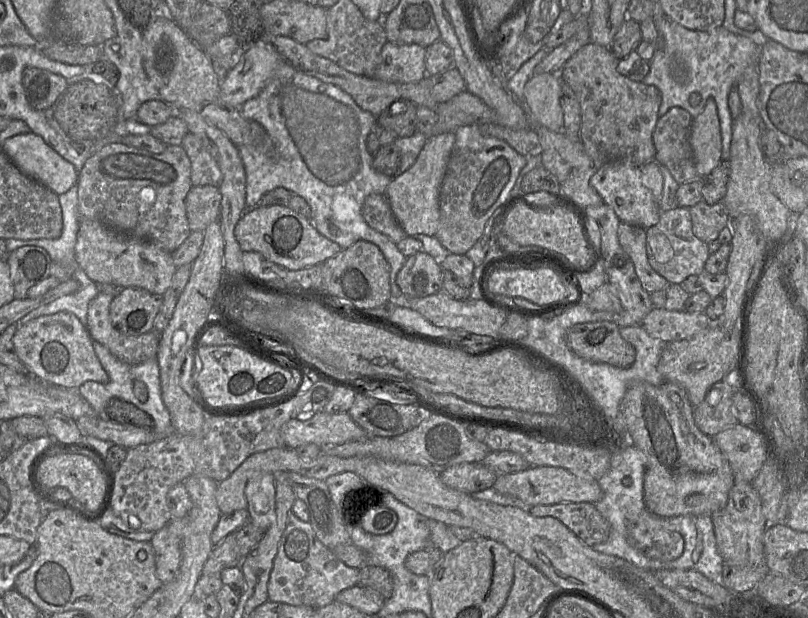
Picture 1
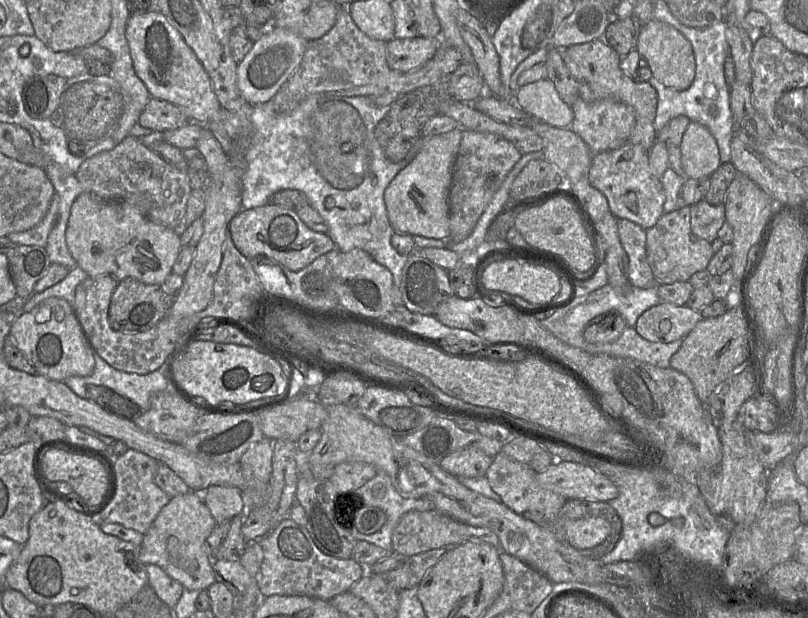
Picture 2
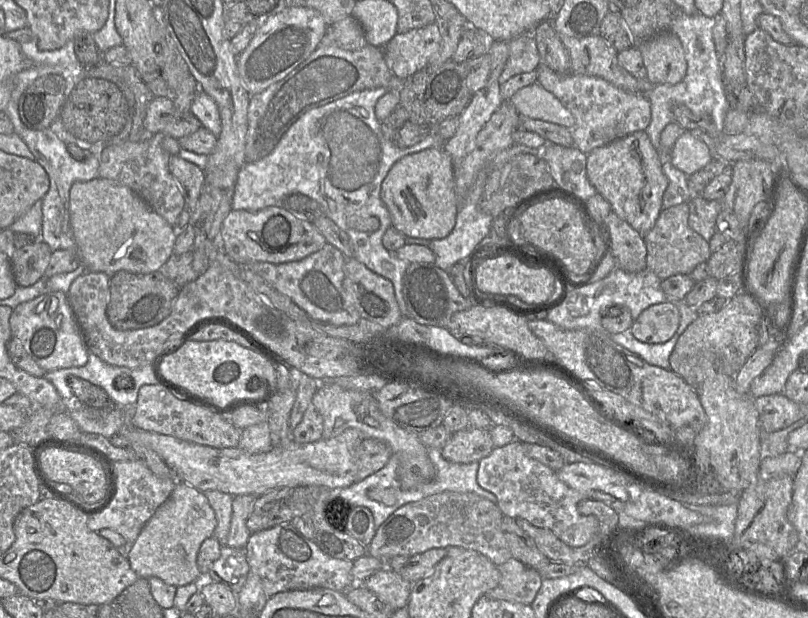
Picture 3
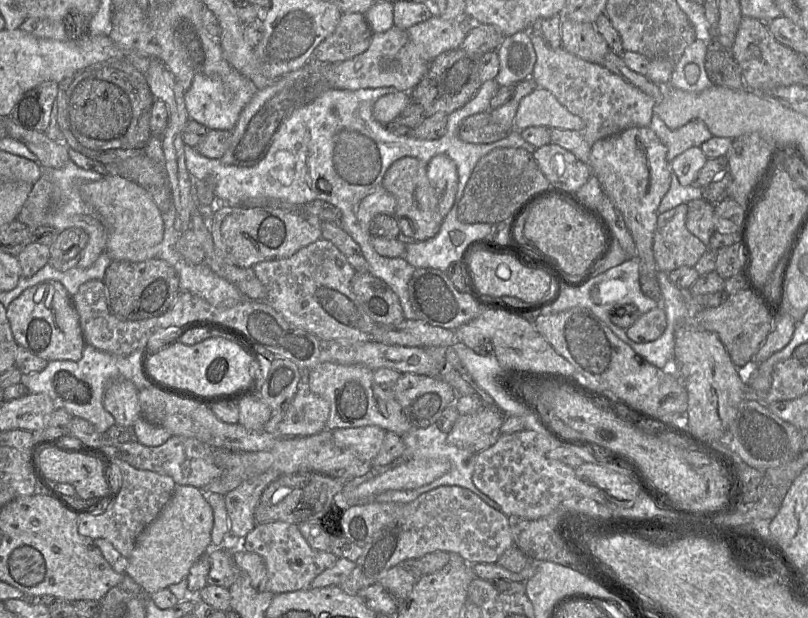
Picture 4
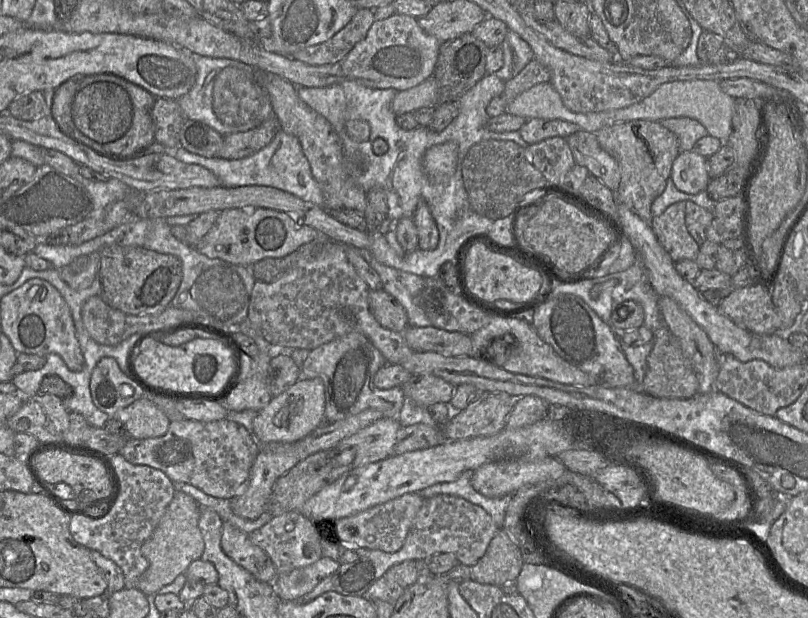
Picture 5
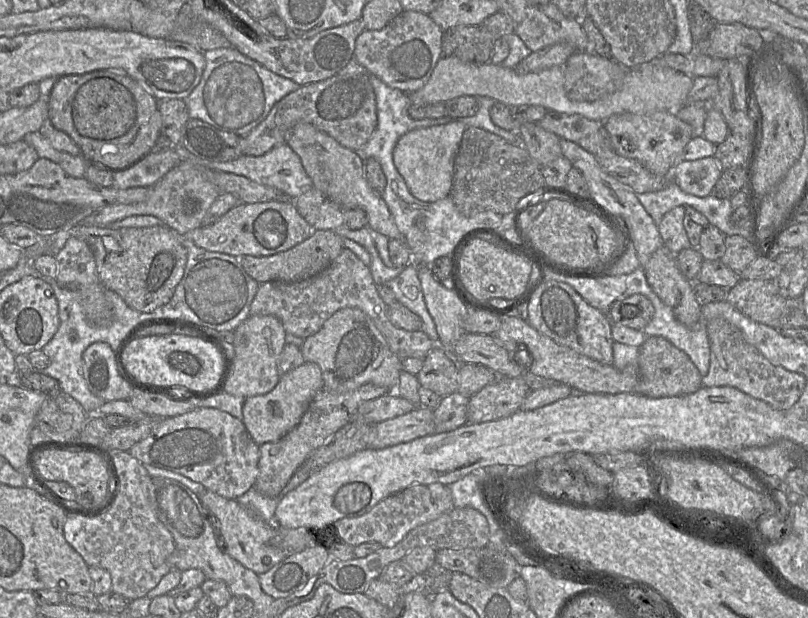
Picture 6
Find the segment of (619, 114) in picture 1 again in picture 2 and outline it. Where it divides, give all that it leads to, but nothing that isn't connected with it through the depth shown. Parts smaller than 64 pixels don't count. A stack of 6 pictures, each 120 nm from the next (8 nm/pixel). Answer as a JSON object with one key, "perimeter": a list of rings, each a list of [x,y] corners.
{"perimeter":[[[603,39],[574,44],[563,51],[563,60],[578,83],[578,95],[585,102],[615,99],[631,106],[635,111],[635,125],[627,143],[637,144],[649,151],[656,142],[654,119],[657,108],[657,92],[648,82],[636,82],[626,76],[619,67],[620,57]]]}

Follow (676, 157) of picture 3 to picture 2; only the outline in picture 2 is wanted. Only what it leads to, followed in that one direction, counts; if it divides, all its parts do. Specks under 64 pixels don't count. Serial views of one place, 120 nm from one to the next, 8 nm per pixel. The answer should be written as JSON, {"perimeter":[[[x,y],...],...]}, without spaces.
{"perimeter":[[[689,122],[681,140],[680,150],[686,178],[710,178],[721,164],[715,138],[698,122]]]}

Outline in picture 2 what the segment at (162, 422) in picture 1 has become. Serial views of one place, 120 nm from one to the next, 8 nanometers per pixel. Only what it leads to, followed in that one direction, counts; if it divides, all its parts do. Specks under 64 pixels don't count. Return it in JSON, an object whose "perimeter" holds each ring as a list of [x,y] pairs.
{"perimeter":[[[94,351],[95,368],[90,376],[72,376],[63,382],[79,397],[86,399],[89,385],[107,387],[136,403],[142,413],[148,410],[150,398],[159,391],[172,391],[163,371],[164,365],[149,374],[127,373],[110,366]]]}

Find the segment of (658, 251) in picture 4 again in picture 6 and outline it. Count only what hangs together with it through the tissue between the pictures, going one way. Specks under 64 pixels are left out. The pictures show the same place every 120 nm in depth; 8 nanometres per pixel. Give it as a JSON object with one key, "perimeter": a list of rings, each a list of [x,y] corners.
{"perimeter":[[[677,206],[668,211],[658,223],[664,246],[673,254],[691,247],[684,228],[685,206]]]}

